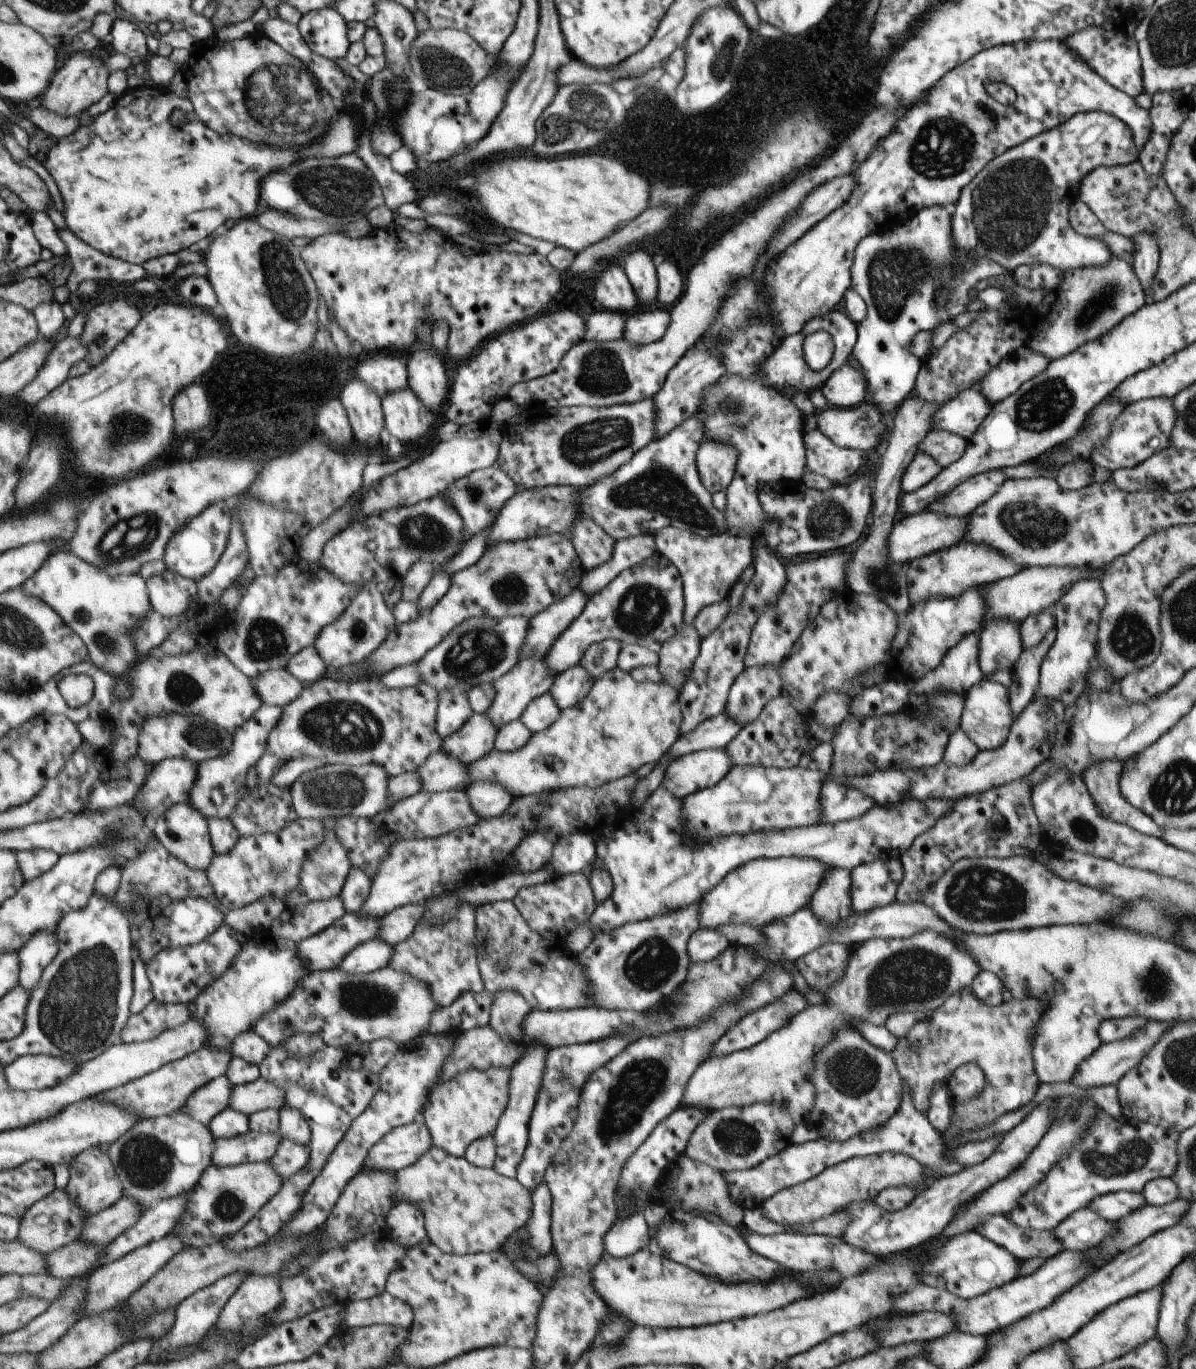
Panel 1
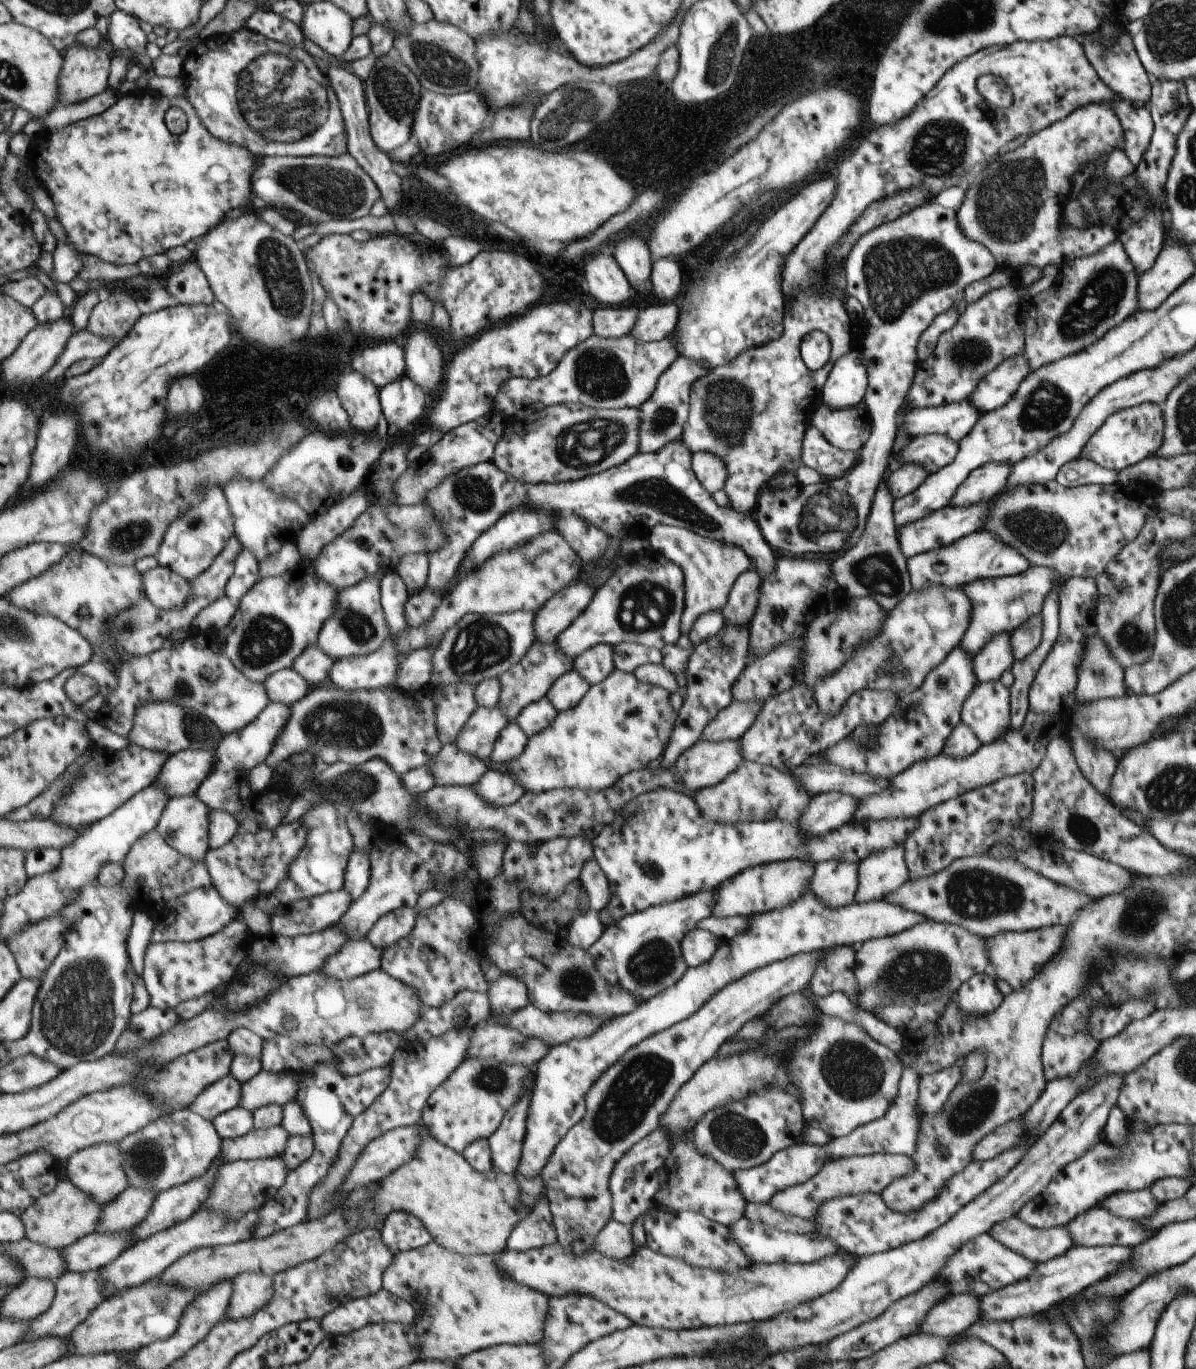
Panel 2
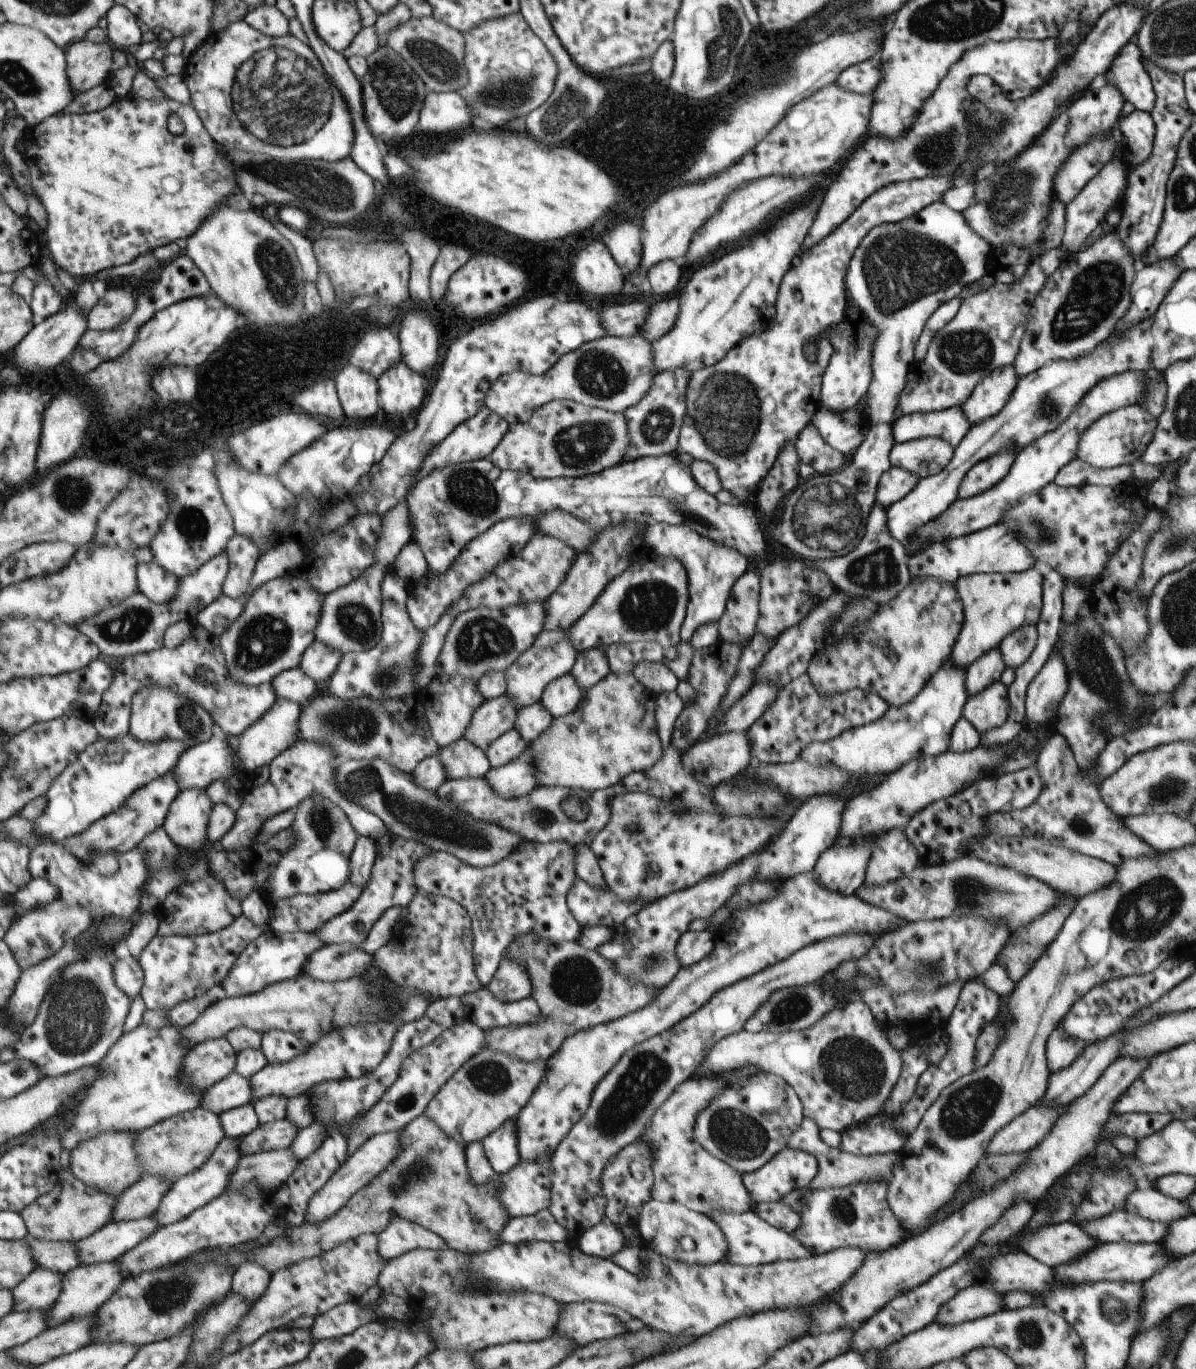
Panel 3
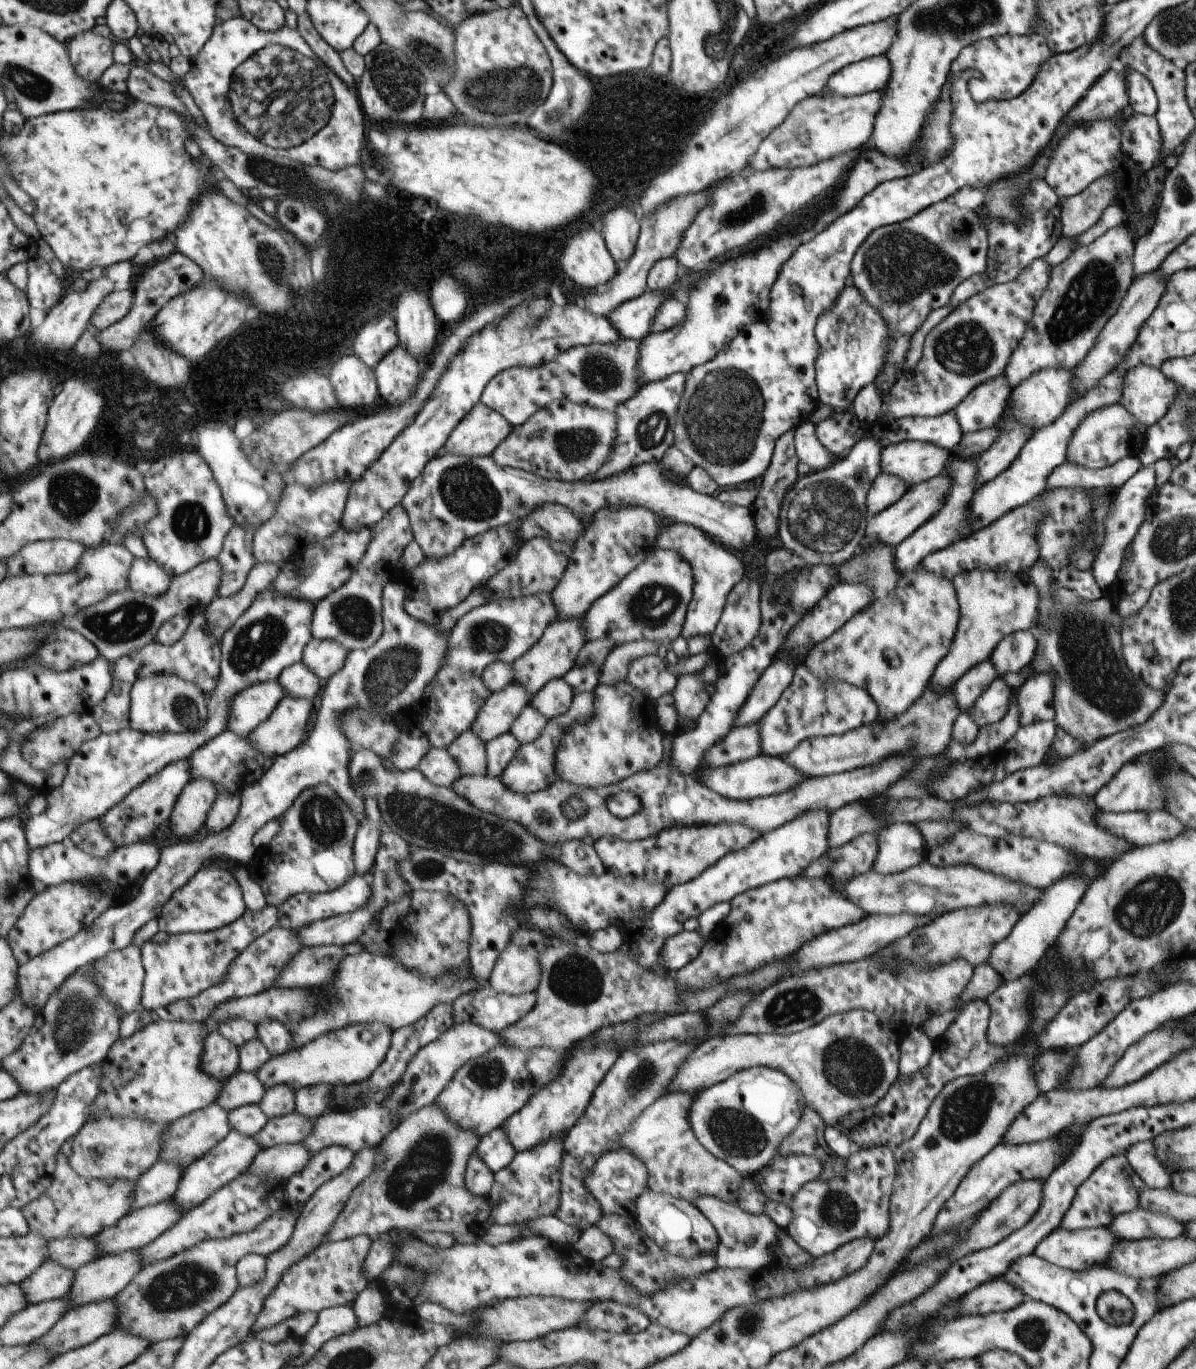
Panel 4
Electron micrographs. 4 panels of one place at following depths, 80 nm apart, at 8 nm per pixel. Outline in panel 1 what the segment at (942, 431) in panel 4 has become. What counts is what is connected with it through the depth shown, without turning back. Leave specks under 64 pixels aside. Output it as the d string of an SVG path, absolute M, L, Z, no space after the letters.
M977 387L963 389L959 391L951 400L941 404L941 406L932 415L931 424L933 429L941 429L950 433L958 434L964 439L968 439L980 426L981 421L989 414L992 406L983 396L983 393Z

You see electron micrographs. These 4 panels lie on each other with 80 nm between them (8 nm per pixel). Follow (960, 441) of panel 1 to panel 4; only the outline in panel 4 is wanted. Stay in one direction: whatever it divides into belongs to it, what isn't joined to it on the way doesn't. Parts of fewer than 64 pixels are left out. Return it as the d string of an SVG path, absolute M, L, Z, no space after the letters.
M901 441L883 447L880 452L881 473L898 476L906 488L937 476L950 452L936 444Z

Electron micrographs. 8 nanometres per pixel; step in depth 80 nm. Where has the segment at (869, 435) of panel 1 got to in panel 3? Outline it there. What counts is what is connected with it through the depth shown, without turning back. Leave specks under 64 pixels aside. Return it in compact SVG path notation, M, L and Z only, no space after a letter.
M820 406L813 415L811 424L818 430L827 445L849 459L864 439L869 422L867 415L858 408L831 412Z

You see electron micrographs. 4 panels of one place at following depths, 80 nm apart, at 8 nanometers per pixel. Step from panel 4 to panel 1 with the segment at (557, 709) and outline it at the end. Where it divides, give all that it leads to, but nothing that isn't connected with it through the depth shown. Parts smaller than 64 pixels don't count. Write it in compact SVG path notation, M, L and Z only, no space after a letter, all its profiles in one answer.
M579 664L555 674L548 693L554 698L559 710L578 703L591 688L594 679Z

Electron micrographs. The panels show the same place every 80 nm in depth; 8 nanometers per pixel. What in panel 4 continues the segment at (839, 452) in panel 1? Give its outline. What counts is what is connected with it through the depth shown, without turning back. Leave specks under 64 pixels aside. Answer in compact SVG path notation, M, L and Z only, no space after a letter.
M803 421L793 431L793 444L799 462L809 466L810 471L821 471L833 464L831 453L816 439L814 425Z

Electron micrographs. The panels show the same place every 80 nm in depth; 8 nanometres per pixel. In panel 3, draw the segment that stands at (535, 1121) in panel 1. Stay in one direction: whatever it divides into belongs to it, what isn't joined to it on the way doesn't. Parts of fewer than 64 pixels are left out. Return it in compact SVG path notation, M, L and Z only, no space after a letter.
M809 872L787 878L776 890L779 892L775 898L733 912L731 930L723 932L724 929L719 928L721 932L714 932L711 952L699 962L681 967L671 982L659 989L643 1008L563 1039L557 1052L545 1060L545 1072L533 1089L531 1098L513 1118L521 1161L547 1161L569 1129L584 1116L593 1087L613 1068L621 1055L633 1045L671 1028L701 1008L717 990L787 958L807 944L847 934L879 935L907 923L900 916L869 904L855 894L843 898L829 892L813 880Z

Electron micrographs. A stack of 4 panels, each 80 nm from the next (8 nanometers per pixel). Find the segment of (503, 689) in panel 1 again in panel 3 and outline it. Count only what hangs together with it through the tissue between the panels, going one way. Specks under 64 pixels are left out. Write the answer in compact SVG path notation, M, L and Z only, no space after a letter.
M541 631L531 646L526 648L517 660L502 672L506 682L504 694L510 699L512 706L518 711L520 708L539 701L547 684L570 672L576 654L573 645L566 639L566 631Z

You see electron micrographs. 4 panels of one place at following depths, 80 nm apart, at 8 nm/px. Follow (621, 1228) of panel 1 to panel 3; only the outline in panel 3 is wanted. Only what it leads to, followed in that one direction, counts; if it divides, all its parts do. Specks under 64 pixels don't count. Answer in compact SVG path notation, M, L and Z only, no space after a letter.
M603 1219L589 1230L582 1232L574 1244L586 1255L609 1259L626 1246L626 1240L616 1225Z

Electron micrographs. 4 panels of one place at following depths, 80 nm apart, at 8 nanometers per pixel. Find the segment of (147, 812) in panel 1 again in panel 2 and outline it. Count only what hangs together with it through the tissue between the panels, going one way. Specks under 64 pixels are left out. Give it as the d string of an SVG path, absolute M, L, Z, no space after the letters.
M208 748L206 751L183 751L169 756L168 762L164 764L163 771L155 779L154 784L160 785L168 793L169 800L175 797L193 797L201 786L201 783L208 778L213 768L213 763L216 761L214 758L215 751Z

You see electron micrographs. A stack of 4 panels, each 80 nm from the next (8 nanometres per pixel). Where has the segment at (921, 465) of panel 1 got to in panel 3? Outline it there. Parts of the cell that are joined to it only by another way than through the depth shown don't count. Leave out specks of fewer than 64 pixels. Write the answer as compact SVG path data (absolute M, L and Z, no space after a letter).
M891 467L880 476L874 502L878 502L886 509L892 502L898 501L911 492L918 480L919 478L908 470Z

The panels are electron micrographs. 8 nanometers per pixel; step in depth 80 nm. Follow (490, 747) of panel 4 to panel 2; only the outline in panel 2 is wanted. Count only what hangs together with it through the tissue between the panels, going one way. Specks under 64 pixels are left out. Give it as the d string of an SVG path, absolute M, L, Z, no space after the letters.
M509 721L497 735L489 760L494 763L515 758L521 754L528 737L515 721Z

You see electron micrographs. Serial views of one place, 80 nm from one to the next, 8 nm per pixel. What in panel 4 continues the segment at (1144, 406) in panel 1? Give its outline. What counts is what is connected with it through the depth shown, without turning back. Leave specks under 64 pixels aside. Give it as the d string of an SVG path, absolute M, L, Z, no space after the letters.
M1119 403L1094 410L1075 427L1068 442L1065 461L1100 469L1123 457L1137 457L1145 440L1146 428Z

